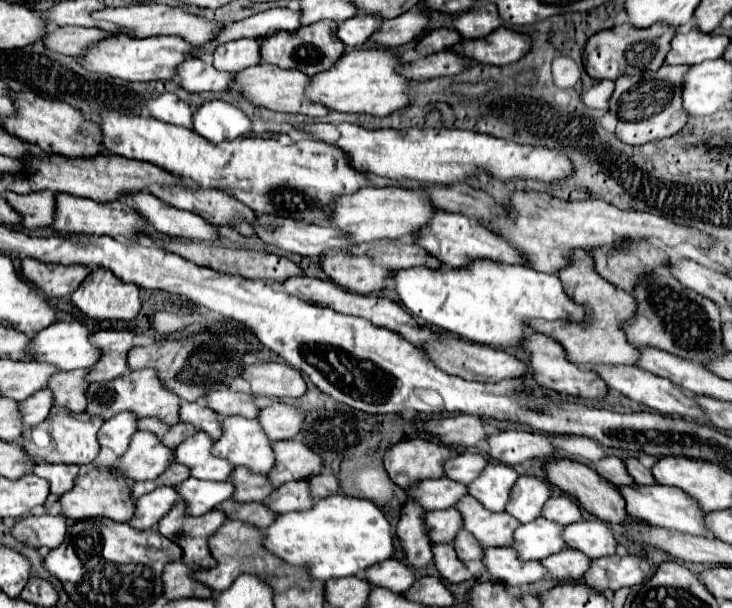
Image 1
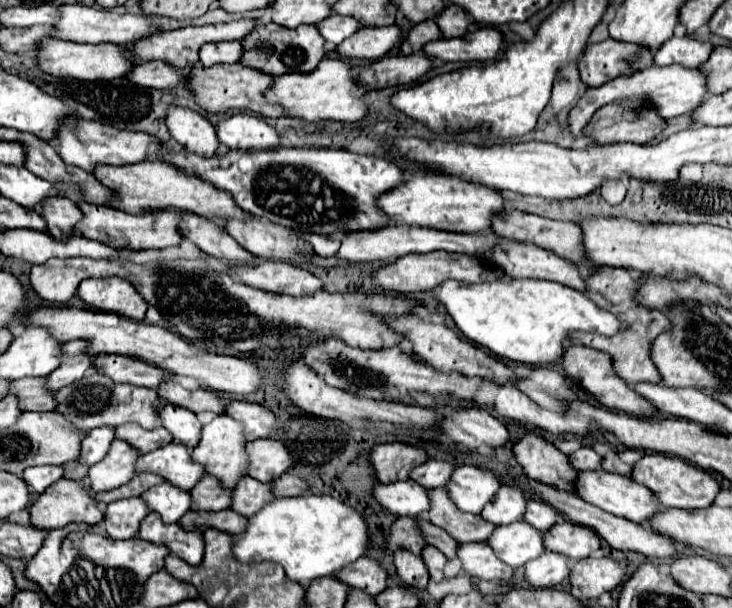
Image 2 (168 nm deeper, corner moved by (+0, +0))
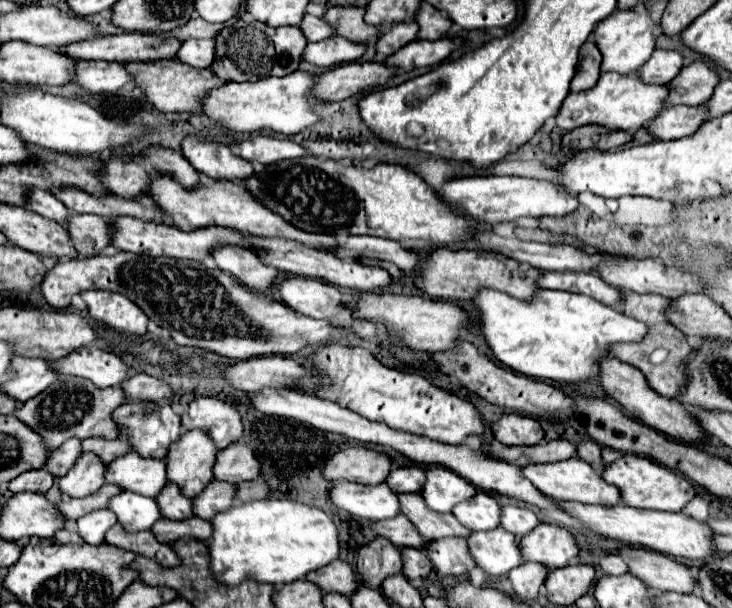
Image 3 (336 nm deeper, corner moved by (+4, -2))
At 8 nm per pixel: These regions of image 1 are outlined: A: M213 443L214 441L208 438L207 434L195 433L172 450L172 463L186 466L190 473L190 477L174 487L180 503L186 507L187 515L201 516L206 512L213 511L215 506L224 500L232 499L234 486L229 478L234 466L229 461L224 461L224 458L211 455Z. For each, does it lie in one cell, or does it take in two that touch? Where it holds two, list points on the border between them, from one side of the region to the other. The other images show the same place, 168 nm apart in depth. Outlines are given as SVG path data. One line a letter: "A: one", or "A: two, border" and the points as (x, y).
A: two, border (190, 477), (204, 480), (228, 481)

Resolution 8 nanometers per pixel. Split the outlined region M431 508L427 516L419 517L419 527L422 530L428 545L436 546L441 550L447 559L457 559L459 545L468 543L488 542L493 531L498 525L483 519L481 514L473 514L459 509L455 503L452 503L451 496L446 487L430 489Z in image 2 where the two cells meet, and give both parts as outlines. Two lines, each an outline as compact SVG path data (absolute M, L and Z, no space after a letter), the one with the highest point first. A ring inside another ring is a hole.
M446 487L430 489L431 508L428 520L455 538L457 543L468 544L488 542L498 525L483 519L481 514L473 514L459 509L452 503Z
M427 516L419 517L419 527L428 545L436 546L436 549L441 550L447 559L458 558L456 551L460 544L447 531L440 529L439 526L434 526Z

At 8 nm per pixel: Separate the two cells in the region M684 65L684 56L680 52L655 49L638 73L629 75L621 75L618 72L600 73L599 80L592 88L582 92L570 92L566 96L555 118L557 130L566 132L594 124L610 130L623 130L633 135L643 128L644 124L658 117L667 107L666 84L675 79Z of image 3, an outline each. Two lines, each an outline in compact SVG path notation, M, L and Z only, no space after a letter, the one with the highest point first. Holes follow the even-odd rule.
M655 49L639 69L638 75L645 84L666 86L684 65L684 56L680 52Z
M603 72L592 88L582 92L570 92L566 96L555 118L556 127L557 130L566 132L594 124L610 130L623 130L633 135L667 107L667 93L666 86L645 84L638 73L621 75L618 72Z

